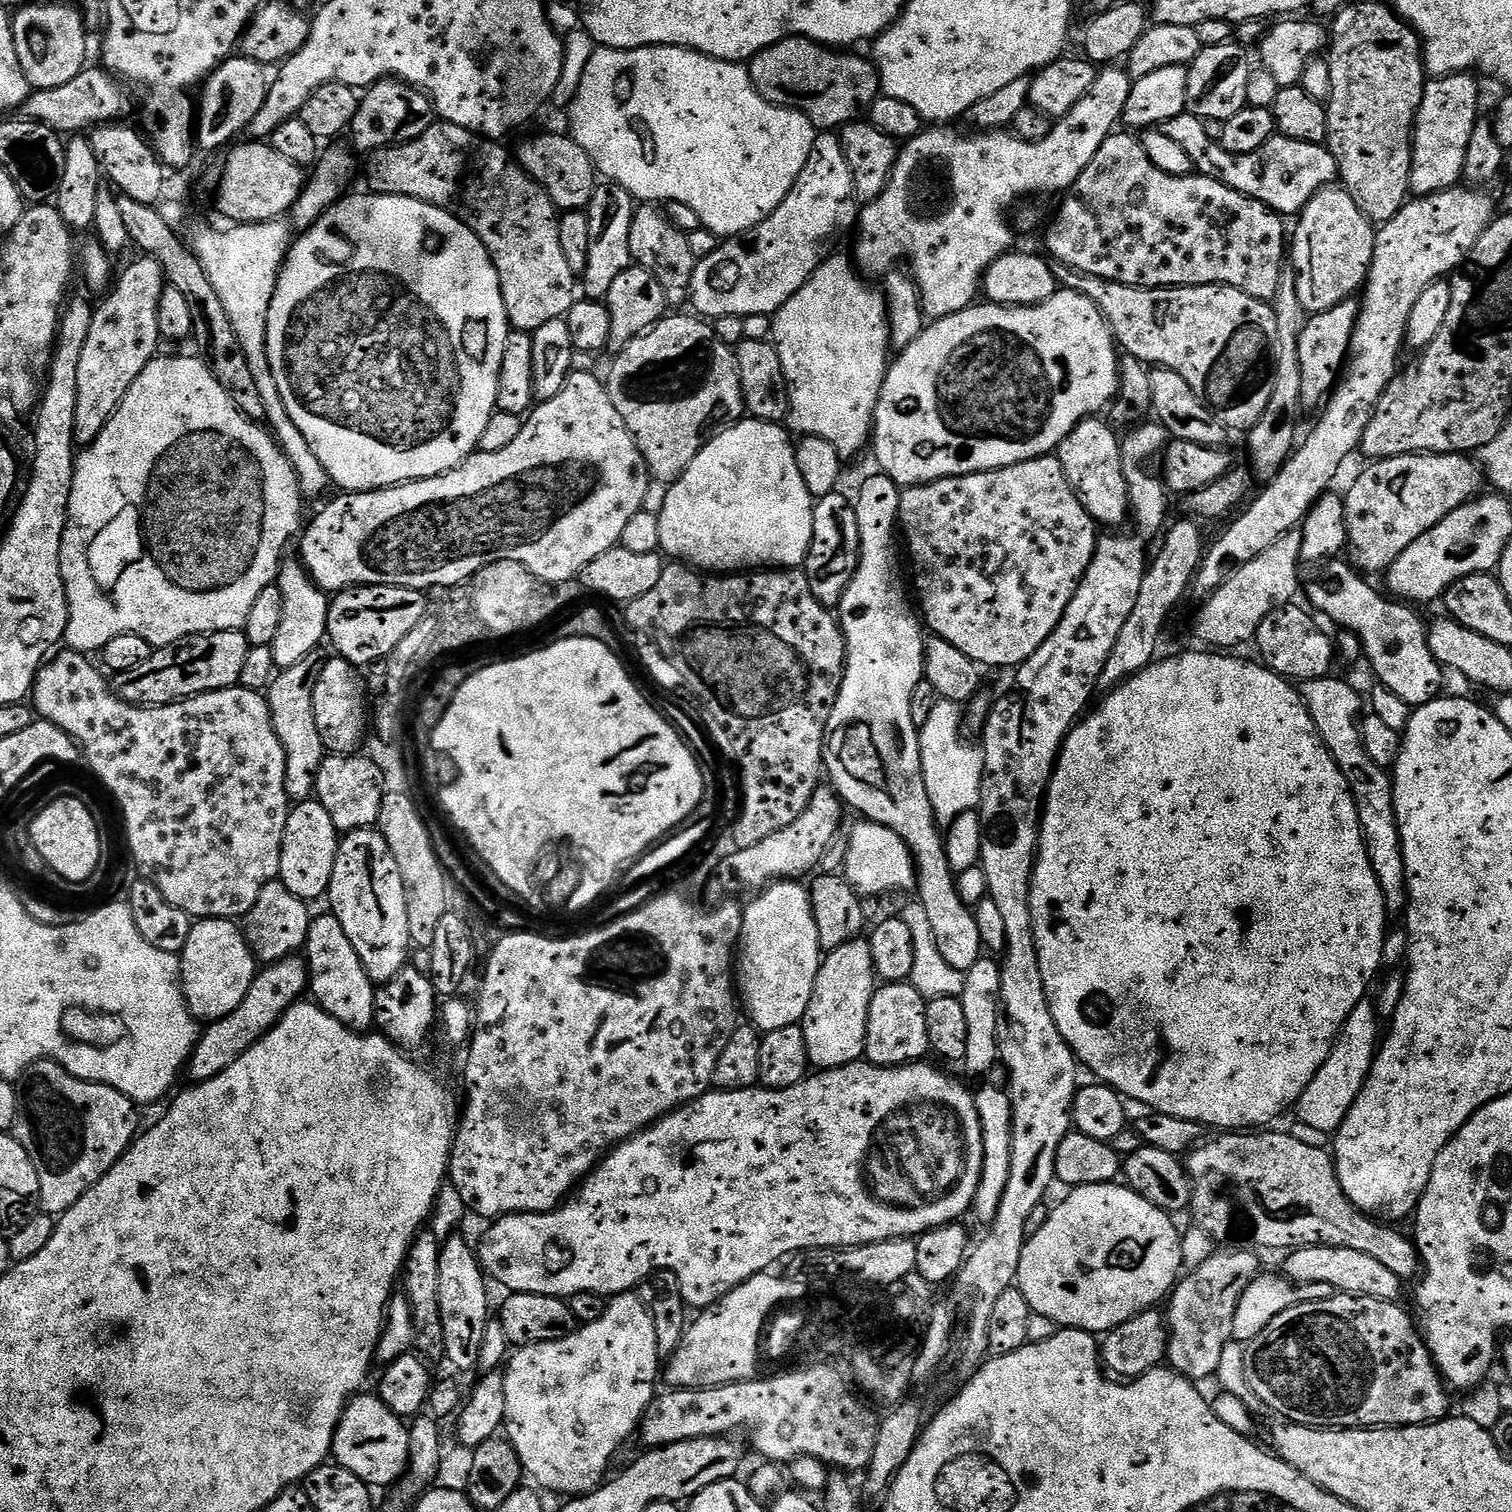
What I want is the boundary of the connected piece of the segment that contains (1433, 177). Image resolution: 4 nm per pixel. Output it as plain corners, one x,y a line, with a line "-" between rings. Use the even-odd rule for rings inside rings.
1453,72
1451,76
1432,78
1425,83
1416,127
1412,130
1410,192
1413,197
1429,196
1461,183
1466,146
1481,115
1480,84
1475,78
1475,75
1466,72

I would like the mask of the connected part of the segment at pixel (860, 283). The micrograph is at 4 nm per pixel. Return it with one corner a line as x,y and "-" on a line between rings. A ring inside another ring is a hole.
835,255
827,257
828,284
817,286
816,300
793,298
788,301
786,310
775,313
770,340
778,350
782,374
788,383
787,427
793,433
800,432
796,434
801,437
826,438
842,458
848,458
858,455
869,443
884,373
890,367
888,308
883,295
877,289
875,292
868,285
871,283
858,274
853,261

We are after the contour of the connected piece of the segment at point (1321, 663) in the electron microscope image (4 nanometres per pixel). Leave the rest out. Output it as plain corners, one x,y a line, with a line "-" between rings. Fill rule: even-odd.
1293,602
1285,604
1284,607
1274,610
1270,614
1266,614
1266,618
1262,618
1262,626
1258,626
1254,637
1254,645
1260,651
1259,659
1265,668
1272,672
1276,672
1279,676
1284,677
1289,682
1303,682
1305,680
1317,680
1323,676
1329,675
1332,669
1332,652
1334,656
1334,640
1327,636
1324,632
1319,632
1312,625
1312,620
1299,608
1299,603

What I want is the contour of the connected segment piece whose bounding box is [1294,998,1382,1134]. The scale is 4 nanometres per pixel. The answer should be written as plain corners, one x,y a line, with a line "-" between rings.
1364,999
1350,1010
1350,1018
1342,1026
1326,1062
1322,1062
1322,1070
1314,1074
1314,1082
1302,1090
1294,1105
1295,1119
1306,1123
1312,1129
1334,1134
1342,1126
1346,1114
1350,1114
1350,1106
1354,1106
1354,1098
1364,1088
1366,1078
1376,1061
1378,1045
1382,1040
1382,1028
1371,999

